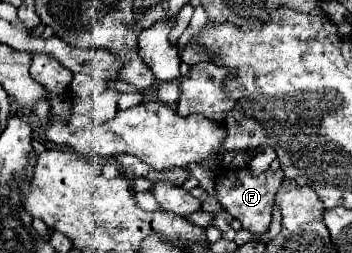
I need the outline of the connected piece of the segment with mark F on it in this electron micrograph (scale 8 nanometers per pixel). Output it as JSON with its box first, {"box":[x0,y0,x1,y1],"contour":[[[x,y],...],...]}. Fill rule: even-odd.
{"box":[215,166,283,234],"contour":[[[243,166],[243,168],[235,168],[235,180],[225,180],[225,188],[219,188],[215,192],[217,192],[217,200],[221,202],[223,210],[227,210],[233,218],[237,218],[243,224],[243,228],[247,228],[249,232],[261,234],[271,224],[275,192],[281,180],[283,180],[283,170],[277,170],[277,172],[265,170],[255,176],[249,166]]]}

